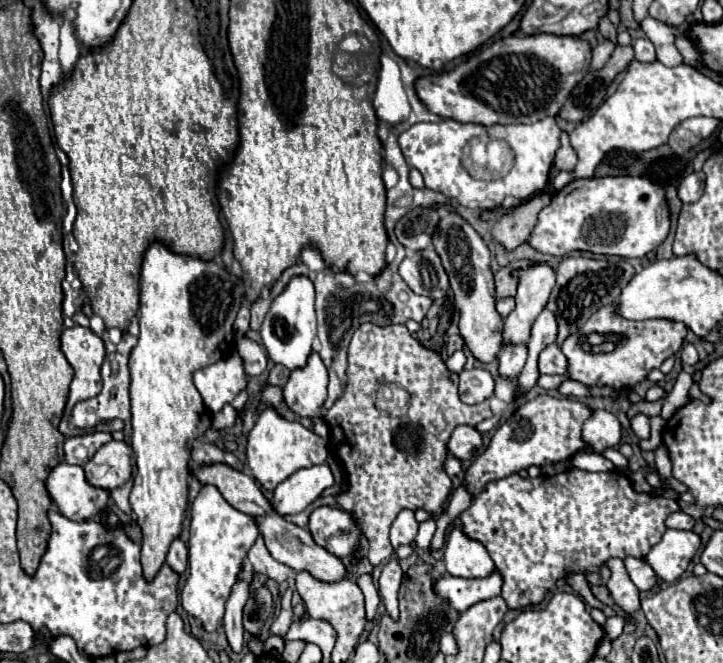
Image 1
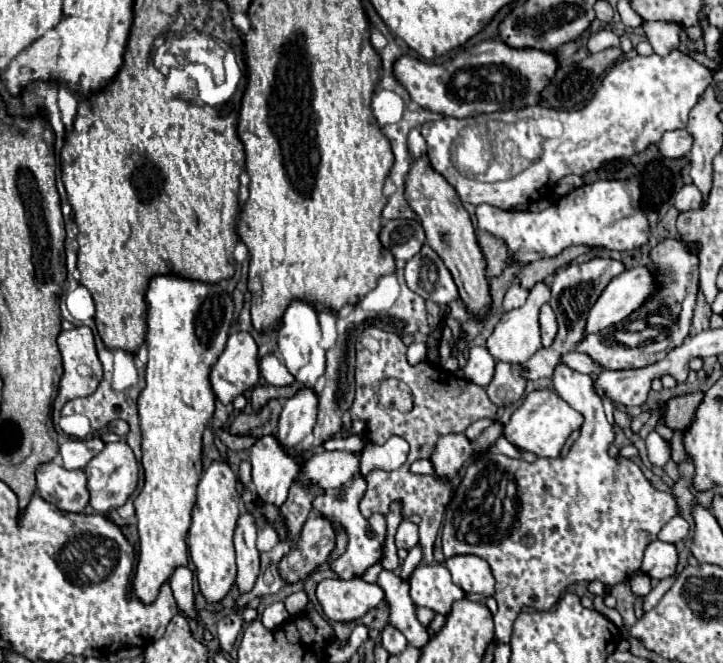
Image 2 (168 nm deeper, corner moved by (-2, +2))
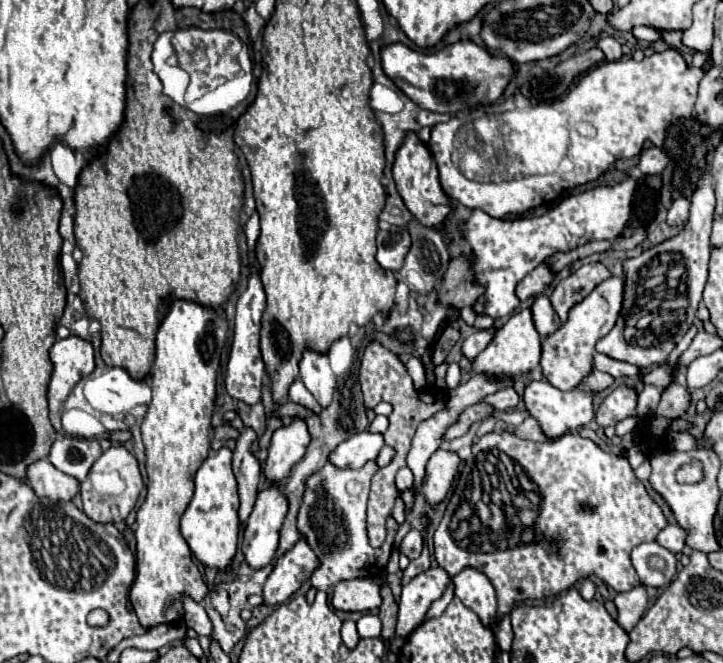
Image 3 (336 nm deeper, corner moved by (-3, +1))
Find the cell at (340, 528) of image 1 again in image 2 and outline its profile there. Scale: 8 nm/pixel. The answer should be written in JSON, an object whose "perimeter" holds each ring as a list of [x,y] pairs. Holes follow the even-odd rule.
{"perimeter":[[[311,514],[295,540],[295,546],[281,558],[277,570],[287,584],[295,584],[313,574],[333,552],[335,530],[327,518]]]}

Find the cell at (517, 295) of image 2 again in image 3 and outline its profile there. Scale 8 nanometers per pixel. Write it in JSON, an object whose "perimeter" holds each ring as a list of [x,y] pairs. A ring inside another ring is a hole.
{"perimeter":[[[540,263],[532,273],[528,273],[516,287],[516,297],[520,301],[526,301],[530,297],[540,295],[550,283],[554,281],[554,273],[546,263]]]}

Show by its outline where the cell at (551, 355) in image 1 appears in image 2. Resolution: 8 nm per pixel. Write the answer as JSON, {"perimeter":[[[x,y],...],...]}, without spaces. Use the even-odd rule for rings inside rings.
{"perimeter":[[[567,352],[561,360],[567,362],[567,366],[571,366],[573,370],[583,372],[583,374],[595,376],[595,374],[603,372],[603,366],[599,366],[595,360],[591,360],[587,354],[581,354],[581,352]]]}

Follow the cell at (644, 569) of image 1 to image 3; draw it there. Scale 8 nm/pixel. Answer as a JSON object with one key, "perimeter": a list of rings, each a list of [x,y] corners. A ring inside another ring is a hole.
{"perimeter":[[[638,585],[626,593],[618,593],[614,599],[616,607],[618,607],[618,625],[624,627],[626,631],[630,631],[638,619],[642,617],[646,605],[648,605],[648,595],[644,585]]]}

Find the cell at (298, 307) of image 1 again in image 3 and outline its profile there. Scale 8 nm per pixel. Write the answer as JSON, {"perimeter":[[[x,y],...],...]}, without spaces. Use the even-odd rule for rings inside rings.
{"perimeter":[[[304,349],[300,359],[300,379],[322,407],[330,405],[336,385],[336,375],[328,365],[326,353]]]}

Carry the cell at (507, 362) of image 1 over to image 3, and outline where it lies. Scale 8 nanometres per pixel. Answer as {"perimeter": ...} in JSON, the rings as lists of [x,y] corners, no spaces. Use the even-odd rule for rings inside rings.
{"perimeter":[[[506,387],[506,389],[500,389],[498,393],[488,395],[488,399],[484,399],[484,401],[490,403],[492,407],[496,407],[498,411],[506,411],[506,409],[514,409],[518,405],[520,397],[512,387]]]}

